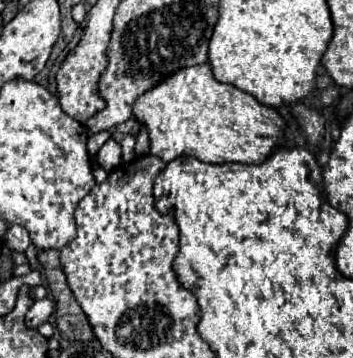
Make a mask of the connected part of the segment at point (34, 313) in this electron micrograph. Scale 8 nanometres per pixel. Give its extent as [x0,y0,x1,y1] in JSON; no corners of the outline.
[24,298,54,328]

